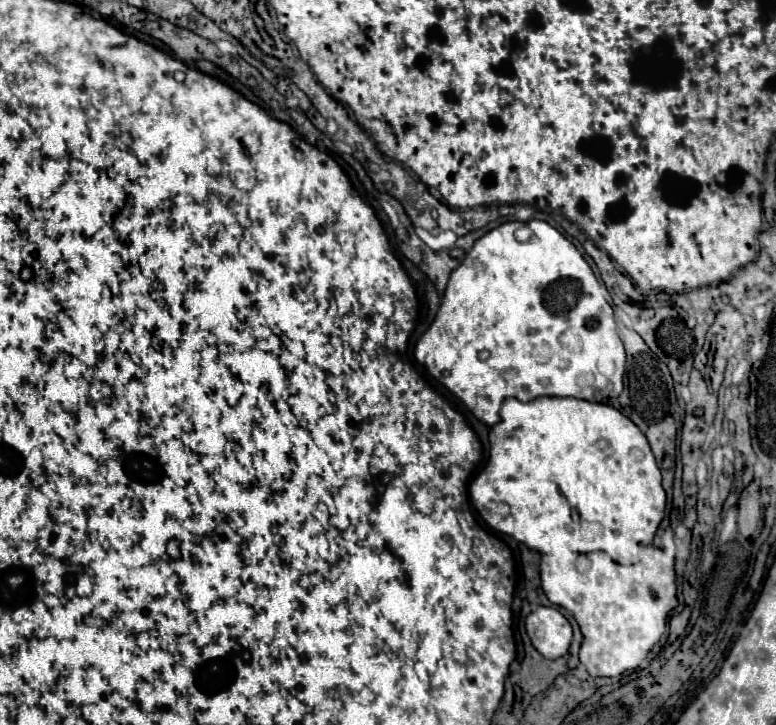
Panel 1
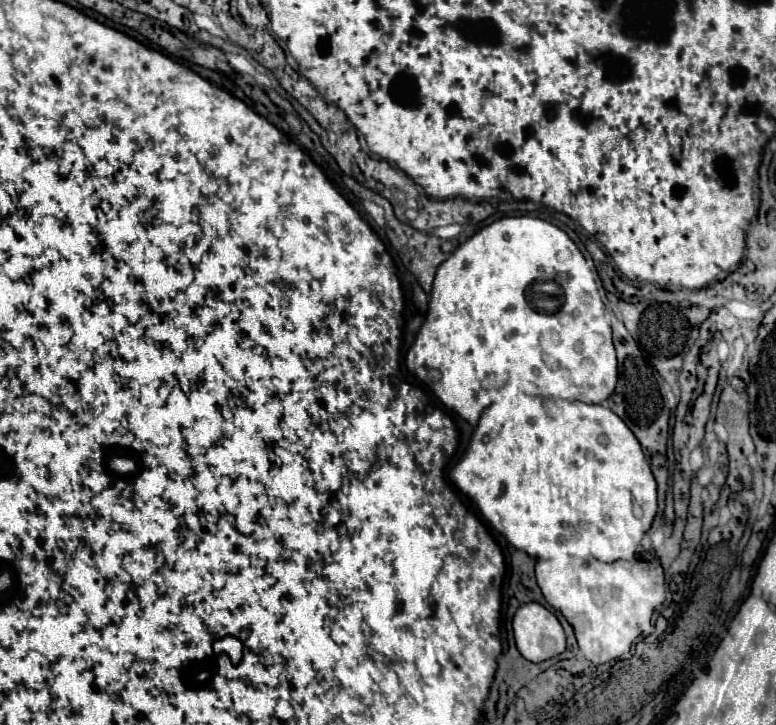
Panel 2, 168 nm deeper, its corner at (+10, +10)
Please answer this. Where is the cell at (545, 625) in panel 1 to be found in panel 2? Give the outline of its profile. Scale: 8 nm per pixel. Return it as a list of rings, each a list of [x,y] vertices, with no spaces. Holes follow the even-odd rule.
[[[537,602],[521,604],[513,616],[517,650],[531,662],[543,662],[565,650],[565,634],[553,612]]]

